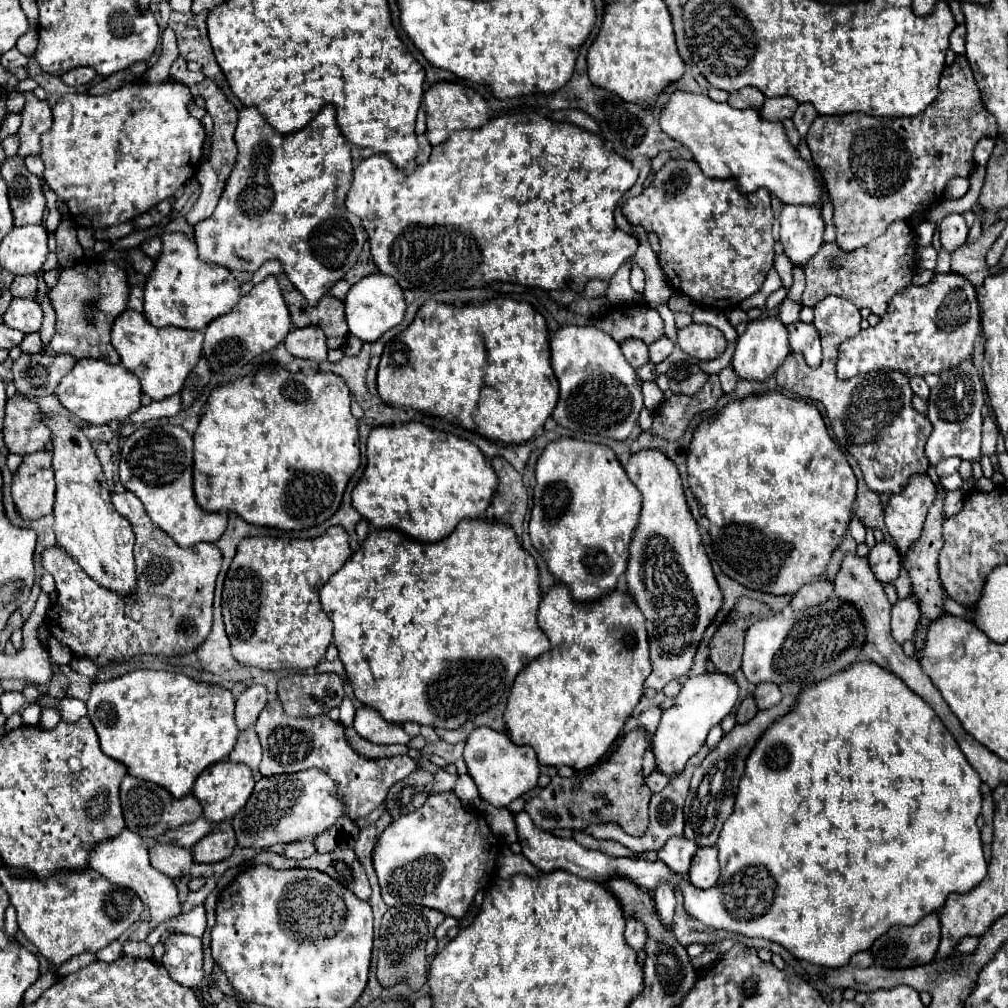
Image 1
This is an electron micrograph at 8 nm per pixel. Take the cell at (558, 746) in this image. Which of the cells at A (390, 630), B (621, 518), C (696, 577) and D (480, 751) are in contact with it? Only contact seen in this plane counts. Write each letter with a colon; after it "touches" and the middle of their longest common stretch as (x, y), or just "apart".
A: touches (536, 656)
B: touches (584, 600)
C: touches (647, 636)
D: touches (528, 745)

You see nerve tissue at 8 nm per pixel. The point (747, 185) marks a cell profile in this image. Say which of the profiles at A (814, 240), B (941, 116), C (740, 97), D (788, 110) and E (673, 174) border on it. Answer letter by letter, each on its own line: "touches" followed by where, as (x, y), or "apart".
A: touches (802, 203)
B: touches (816, 169)
C: touches (742, 108)
D: touches (767, 119)
E: touches (734, 179)

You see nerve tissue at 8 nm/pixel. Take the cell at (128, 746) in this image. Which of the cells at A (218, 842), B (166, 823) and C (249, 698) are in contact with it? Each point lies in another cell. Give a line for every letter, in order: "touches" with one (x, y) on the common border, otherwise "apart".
A: apart
B: touches (159, 786)
C: touches (234, 715)

